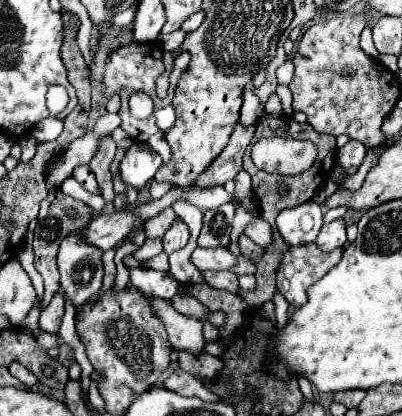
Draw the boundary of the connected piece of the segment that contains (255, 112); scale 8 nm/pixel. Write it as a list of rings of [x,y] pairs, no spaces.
[[[248,89],[243,92],[243,103],[240,109],[239,123],[245,127],[255,125],[263,116],[264,107],[258,97]]]

